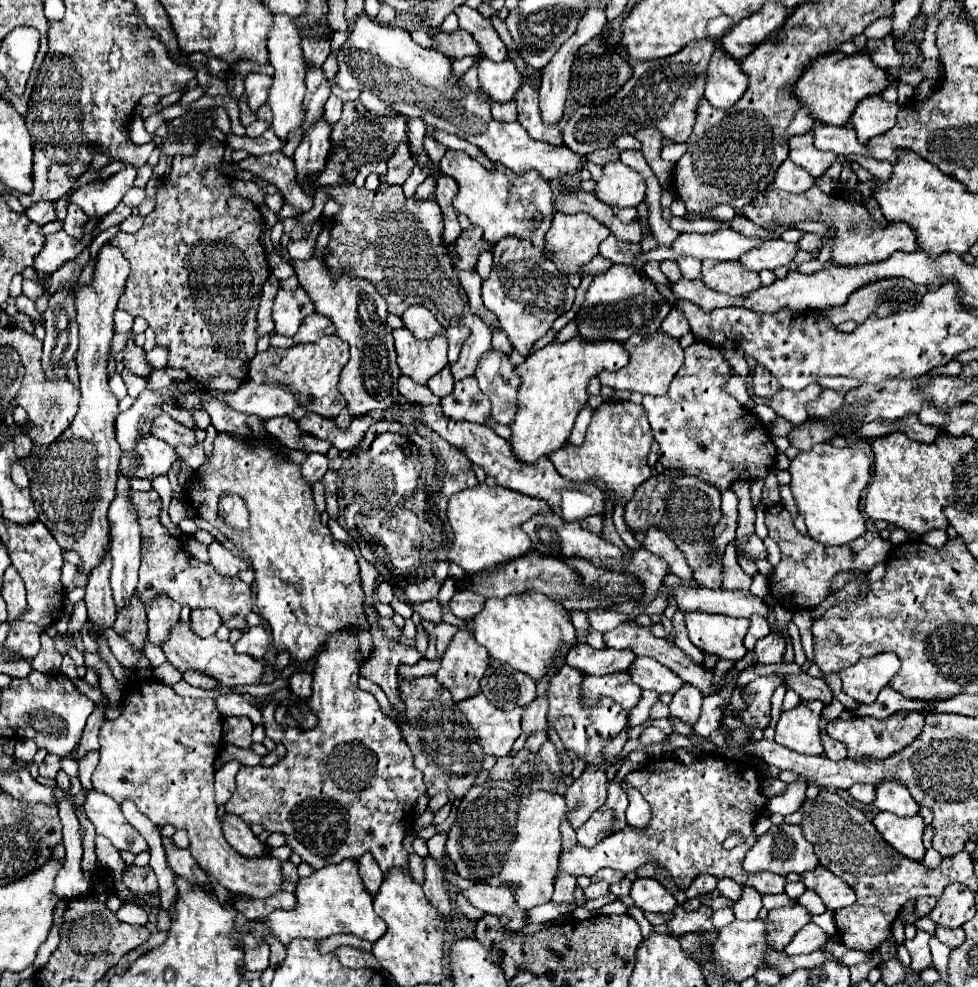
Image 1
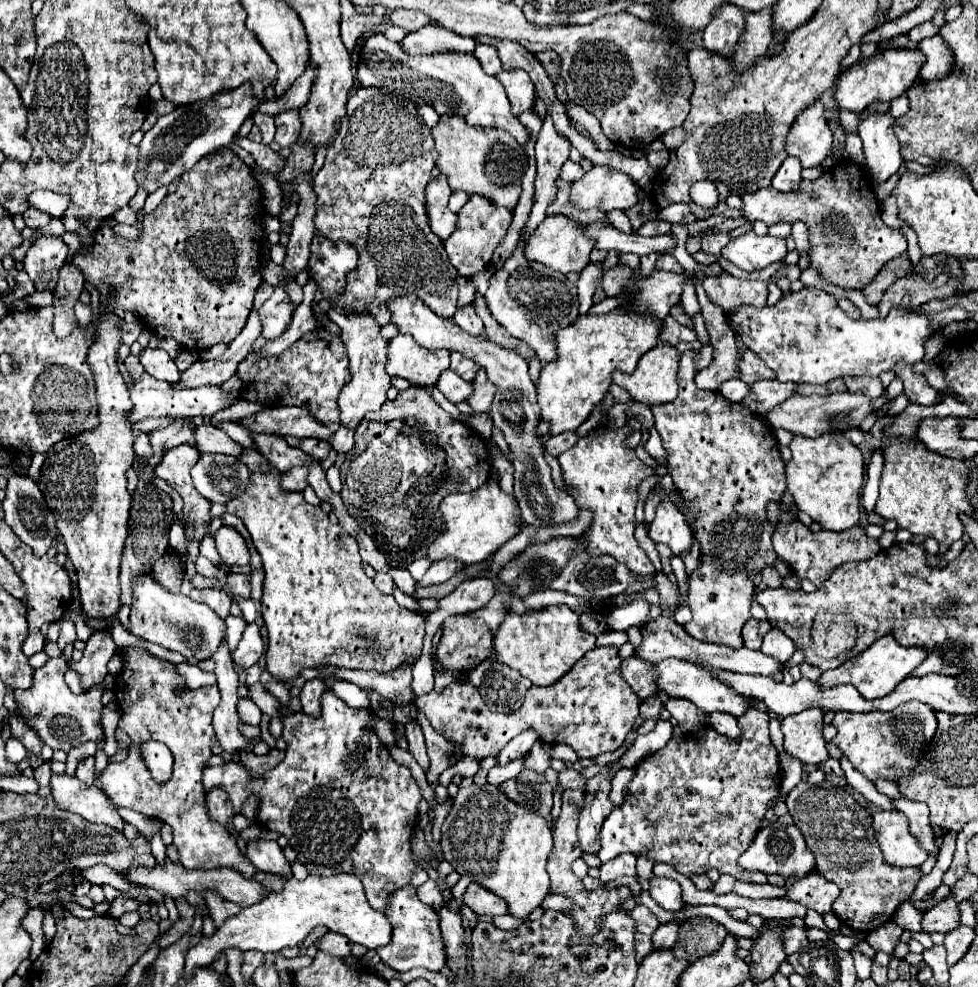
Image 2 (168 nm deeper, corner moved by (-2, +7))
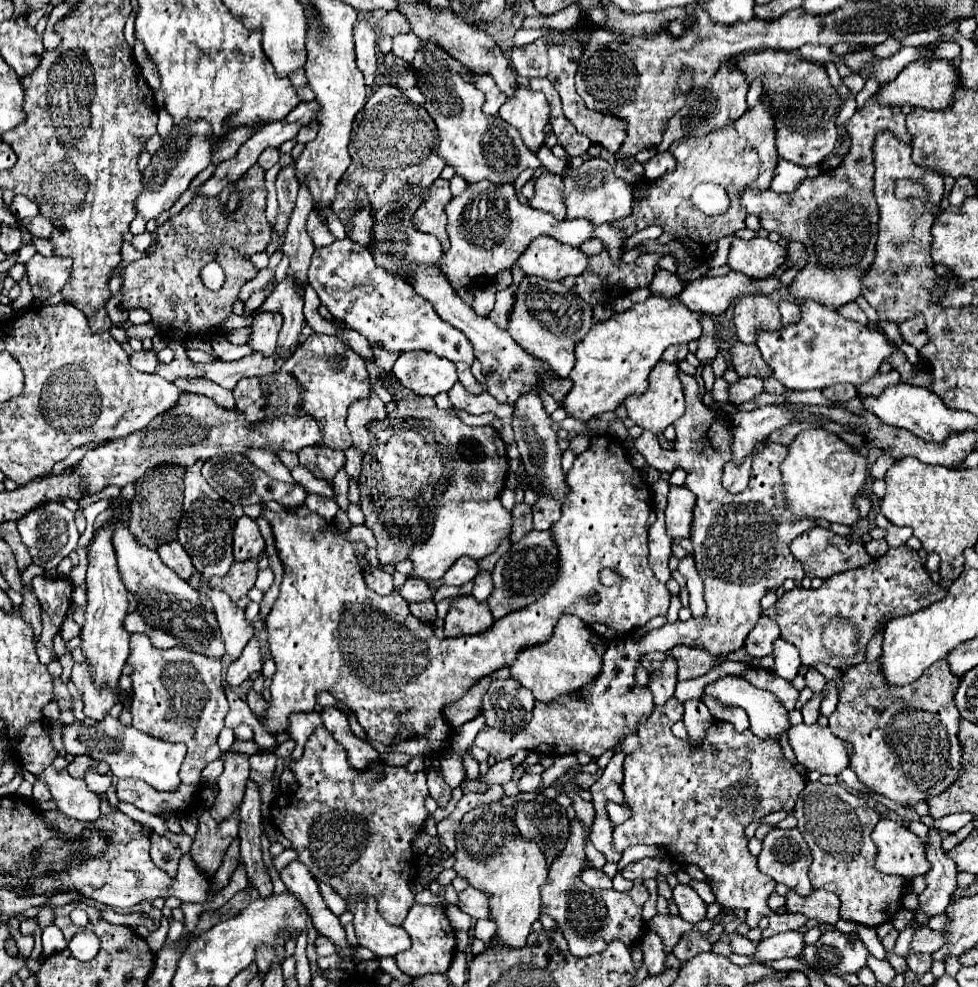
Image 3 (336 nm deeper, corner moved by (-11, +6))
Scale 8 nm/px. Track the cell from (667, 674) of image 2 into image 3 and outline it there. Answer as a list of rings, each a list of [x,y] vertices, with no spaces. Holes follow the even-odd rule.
[[[724,676],[724,678],[720,678],[720,680],[712,682],[712,684],[708,684],[708,686],[704,688],[704,692],[716,696],[722,704],[742,708],[742,710],[748,714],[748,718],[750,718],[752,734],[758,736],[760,740],[768,740],[768,738],[780,740],[780,736],[782,736],[784,732],[788,732],[788,728],[792,726],[790,720],[788,720],[788,710],[782,706],[782,702],[780,702],[776,696],[772,696],[770,692],[760,690],[760,688],[754,688],[754,686],[752,686],[750,682],[746,682],[744,678],[738,678],[738,676]]]

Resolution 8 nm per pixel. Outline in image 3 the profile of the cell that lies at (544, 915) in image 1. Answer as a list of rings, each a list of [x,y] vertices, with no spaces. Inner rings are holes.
[[[480,919],[474,927],[474,936],[488,944],[496,931],[496,924],[490,919]]]

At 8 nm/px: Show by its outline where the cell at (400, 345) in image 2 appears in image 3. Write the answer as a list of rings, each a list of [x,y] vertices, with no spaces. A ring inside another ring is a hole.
[[[418,350],[402,352],[394,364],[392,374],[410,392],[430,398],[440,392],[448,392],[458,380],[454,362]]]

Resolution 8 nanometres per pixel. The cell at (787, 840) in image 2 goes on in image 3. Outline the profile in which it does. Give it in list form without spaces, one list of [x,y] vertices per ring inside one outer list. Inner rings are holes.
[[[772,828],[766,834],[762,842],[762,852],[758,856],[758,868],[762,874],[770,876],[774,882],[786,884],[800,896],[808,896],[812,892],[808,880],[810,862],[810,850],[796,828]]]

